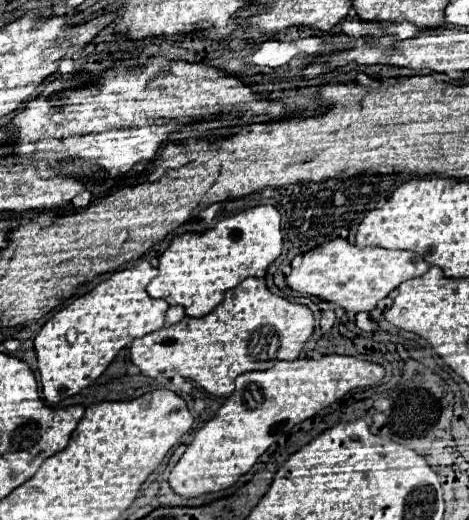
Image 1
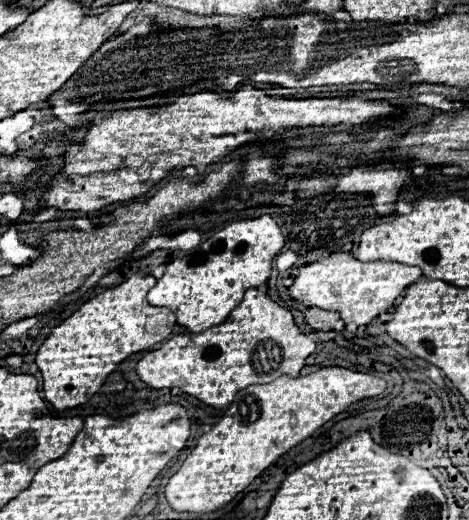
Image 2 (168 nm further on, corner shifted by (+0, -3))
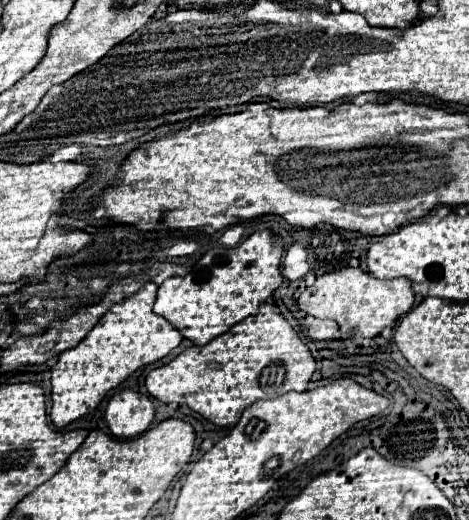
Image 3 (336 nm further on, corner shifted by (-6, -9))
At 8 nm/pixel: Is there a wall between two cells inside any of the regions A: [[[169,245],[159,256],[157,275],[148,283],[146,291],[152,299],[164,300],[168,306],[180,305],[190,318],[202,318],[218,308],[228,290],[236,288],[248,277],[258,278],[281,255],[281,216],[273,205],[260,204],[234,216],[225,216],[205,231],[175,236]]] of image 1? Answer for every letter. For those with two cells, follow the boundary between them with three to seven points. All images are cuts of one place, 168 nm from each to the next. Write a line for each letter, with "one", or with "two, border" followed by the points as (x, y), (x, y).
A: one

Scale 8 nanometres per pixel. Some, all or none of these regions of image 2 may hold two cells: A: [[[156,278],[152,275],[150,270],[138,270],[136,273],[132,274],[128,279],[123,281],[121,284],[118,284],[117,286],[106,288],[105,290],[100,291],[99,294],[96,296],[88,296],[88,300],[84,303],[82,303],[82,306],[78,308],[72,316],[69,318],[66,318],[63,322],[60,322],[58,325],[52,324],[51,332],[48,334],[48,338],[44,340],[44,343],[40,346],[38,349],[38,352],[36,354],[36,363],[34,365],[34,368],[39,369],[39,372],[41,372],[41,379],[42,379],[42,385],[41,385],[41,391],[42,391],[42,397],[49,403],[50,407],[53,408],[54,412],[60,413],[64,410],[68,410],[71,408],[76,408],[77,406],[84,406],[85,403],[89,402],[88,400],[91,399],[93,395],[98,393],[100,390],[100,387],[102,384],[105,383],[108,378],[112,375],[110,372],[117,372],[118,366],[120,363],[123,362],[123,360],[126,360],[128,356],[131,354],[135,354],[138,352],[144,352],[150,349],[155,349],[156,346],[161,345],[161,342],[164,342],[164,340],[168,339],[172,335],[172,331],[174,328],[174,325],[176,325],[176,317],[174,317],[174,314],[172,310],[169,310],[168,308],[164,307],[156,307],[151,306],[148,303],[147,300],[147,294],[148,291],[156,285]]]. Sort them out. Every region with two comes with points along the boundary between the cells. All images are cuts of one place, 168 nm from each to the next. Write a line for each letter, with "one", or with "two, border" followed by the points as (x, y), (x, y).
A: one

